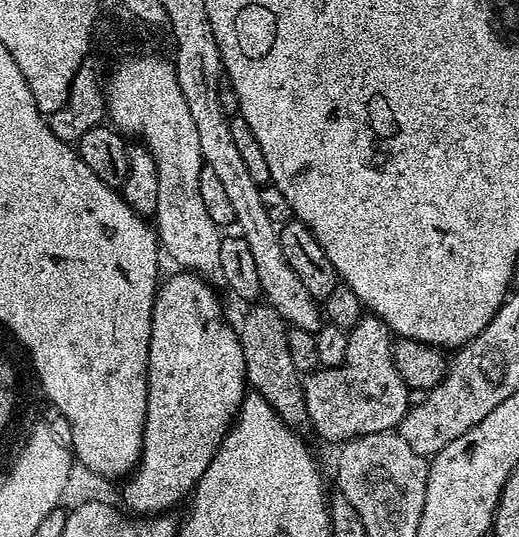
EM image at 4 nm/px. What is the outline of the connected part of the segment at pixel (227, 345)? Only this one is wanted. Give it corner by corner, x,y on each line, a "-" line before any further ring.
177,271
174,277
160,282
157,296
153,299
149,394
141,458
121,489
124,508
137,515
156,515
172,510
172,505
192,494
203,471
207,471
222,437
228,433
247,392
243,347
238,341
238,330
234,326
232,329
221,318
221,305
209,285
212,284
196,273

